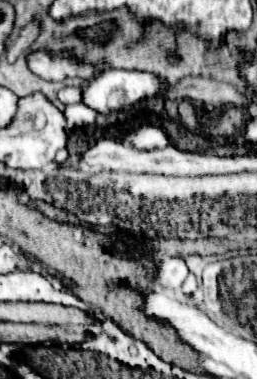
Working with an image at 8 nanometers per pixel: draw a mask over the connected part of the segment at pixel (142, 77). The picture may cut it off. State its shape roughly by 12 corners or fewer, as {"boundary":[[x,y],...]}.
{"boundary":[[109,69],[93,77],[81,103],[97,113],[165,93],[143,71]]}

